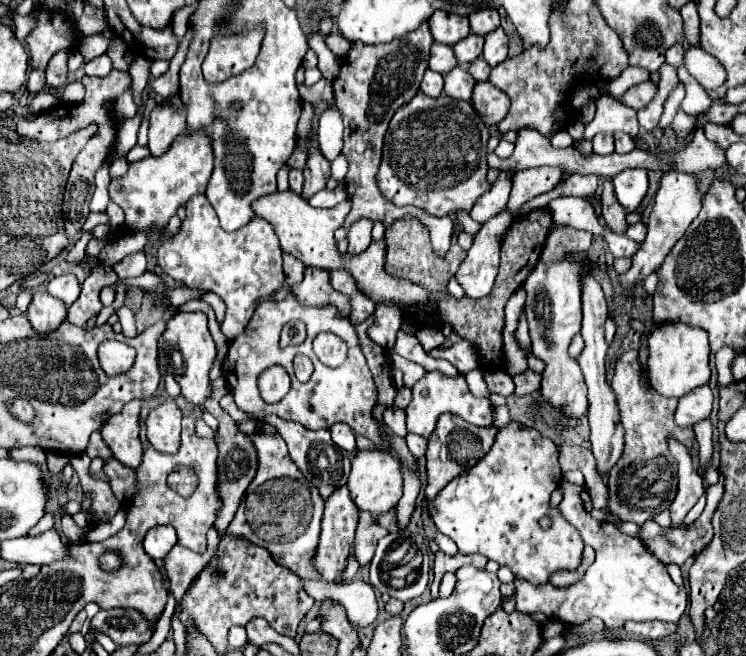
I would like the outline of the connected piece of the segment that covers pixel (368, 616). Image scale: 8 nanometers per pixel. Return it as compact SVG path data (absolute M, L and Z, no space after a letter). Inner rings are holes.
M300 578L300 582L302 582L302 588L308 592L308 596L312 596L316 602L324 600L324 596L338 600L338 602L346 608L348 620L350 620L352 624L364 628L364 626L370 626L370 624L376 622L376 616L378 616L378 602L376 602L374 588L372 588L370 584L358 582L358 580L354 580L354 582L350 582L350 584L324 584L324 582L316 582L316 580L304 582L302 578Z

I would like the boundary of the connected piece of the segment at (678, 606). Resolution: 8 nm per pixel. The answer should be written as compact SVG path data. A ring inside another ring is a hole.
M562 478L558 482L558 488L562 490L562 502L558 506L560 514L580 532L584 544L594 548L596 560L592 566L588 566L584 578L568 588L556 588L552 584L532 586L530 582L516 578L516 610L520 614L544 614L548 618L560 618L566 624L582 624L588 618L600 618L606 628L622 628L628 620L662 620L676 624L688 606L686 588L672 582L666 566L654 554L650 554L650 550L646 550L638 538L622 534L612 524L608 534L606 526L590 516L592 506L588 490L584 486L576 486Z

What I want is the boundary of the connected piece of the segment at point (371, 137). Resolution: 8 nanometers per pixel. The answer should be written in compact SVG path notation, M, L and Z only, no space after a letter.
M424 22L418 30L412 34L406 34L404 38L396 38L396 42L388 42L384 46L364 46L362 42L352 42L346 56L340 58L340 72L334 80L334 102L338 110L344 116L344 148L342 154L348 160L348 174L346 174L346 192L352 202L350 210L350 222L356 222L358 218L370 218L372 222L382 222L384 226L392 226L392 222L414 216L422 224L425 224L432 238L434 250L442 256L452 240L452 220L446 218L434 218L426 214L424 210L416 210L416 206L394 206L382 194L378 192L374 174L378 170L380 158L382 158L382 144L384 144L384 132L388 128L390 118L394 112L410 102L414 94L418 92L418 86L422 82L424 70L428 68L428 56L430 56L430 44L434 42L428 22Z

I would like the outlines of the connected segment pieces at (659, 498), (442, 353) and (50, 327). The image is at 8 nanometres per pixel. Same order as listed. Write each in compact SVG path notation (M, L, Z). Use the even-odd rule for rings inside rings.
M636 350L624 352L616 360L612 388L618 396L620 420L626 430L626 446L620 462L616 462L608 474L610 510L622 520L642 526L656 514L668 510L676 496L676 460L668 450L668 438L676 438L678 442L684 442L688 450L692 450L694 428L676 426L674 410L678 398L660 398L660 394L656 396L656 390L652 390L644 380L644 368L640 366Z
M458 340L456 344L452 344L450 348L435 348L429 352L434 358L444 358L450 364L454 364L460 372L470 372L474 368L478 368L478 358L476 358L476 346L472 346L472 342L464 342Z
M36 290L26 310L26 318L40 334L54 332L66 320L66 304L50 296L46 290Z

